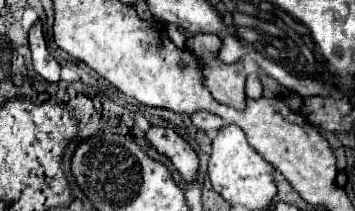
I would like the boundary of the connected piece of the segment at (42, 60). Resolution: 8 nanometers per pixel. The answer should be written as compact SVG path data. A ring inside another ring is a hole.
M36 22L30 32L30 50L32 50L32 64L36 74L40 74L46 82L58 82L60 80L60 64L48 54L46 40L42 36L42 24ZM34 34L38 34L38 40L34 40Z

